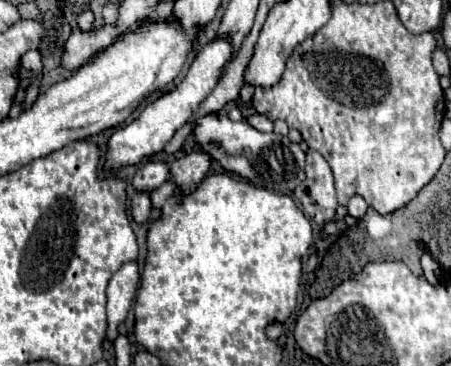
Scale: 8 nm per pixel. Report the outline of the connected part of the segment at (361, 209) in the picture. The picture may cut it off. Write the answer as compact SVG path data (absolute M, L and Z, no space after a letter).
M354 195L354 197L350 199L350 203L348 203L348 213L350 213L350 217L354 217L354 219L364 217L366 209L368 209L368 205L366 205L366 201L364 201L360 195Z

